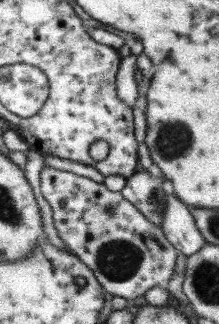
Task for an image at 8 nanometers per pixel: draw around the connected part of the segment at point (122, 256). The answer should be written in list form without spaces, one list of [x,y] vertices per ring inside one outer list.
[[[44,166],[40,174],[40,189],[43,198],[51,205],[54,226],[60,238],[68,246],[68,250],[93,272],[107,292],[133,300],[144,296],[153,286],[167,284],[171,275],[176,272],[177,256],[180,252],[167,240],[162,228],[147,220],[120,192],[111,192],[104,183],[49,166]]]

